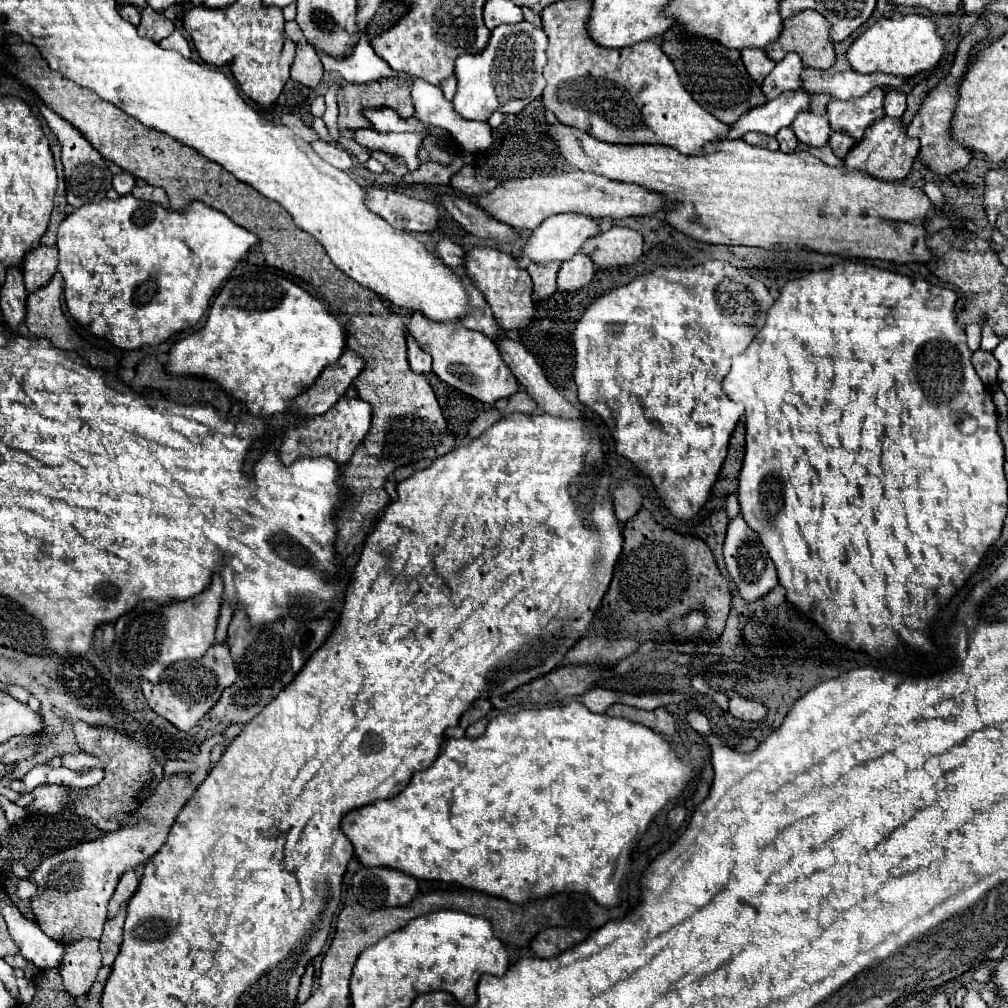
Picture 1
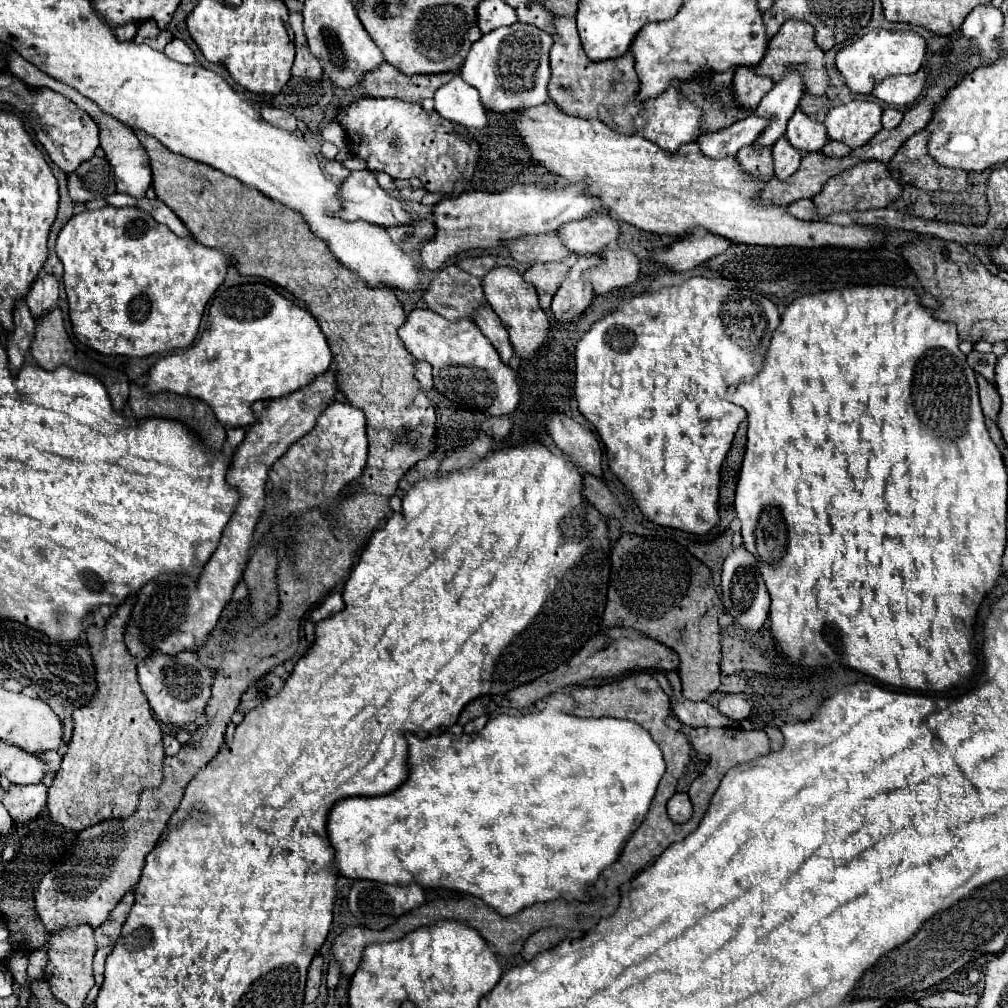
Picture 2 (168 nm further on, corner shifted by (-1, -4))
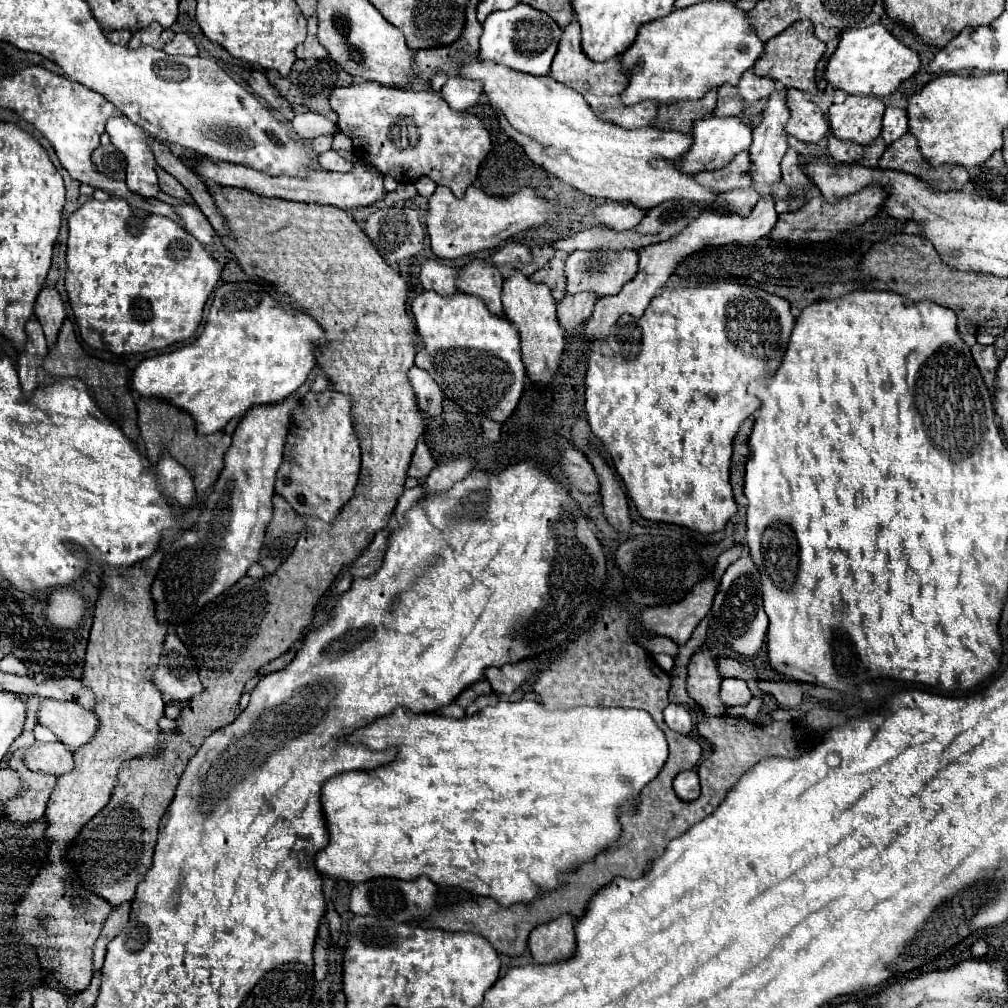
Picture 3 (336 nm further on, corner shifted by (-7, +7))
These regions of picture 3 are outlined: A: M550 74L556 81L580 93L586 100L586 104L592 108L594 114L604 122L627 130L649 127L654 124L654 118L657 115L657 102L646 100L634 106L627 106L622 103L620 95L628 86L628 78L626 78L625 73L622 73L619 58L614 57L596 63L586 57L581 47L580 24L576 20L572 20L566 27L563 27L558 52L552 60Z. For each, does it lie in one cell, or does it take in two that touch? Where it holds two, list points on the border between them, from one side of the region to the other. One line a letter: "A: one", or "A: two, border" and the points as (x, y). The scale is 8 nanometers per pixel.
A: one

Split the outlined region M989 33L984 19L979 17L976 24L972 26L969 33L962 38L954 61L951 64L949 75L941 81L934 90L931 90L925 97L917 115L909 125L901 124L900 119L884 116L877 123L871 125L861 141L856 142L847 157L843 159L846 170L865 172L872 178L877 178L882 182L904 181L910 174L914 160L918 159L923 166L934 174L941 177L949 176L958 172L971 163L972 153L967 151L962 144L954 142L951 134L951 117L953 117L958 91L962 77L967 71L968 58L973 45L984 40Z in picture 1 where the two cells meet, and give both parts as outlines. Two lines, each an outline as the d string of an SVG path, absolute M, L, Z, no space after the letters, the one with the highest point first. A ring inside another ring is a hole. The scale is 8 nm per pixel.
M979 17L976 20L976 24L972 26L969 33L962 38L954 61L951 64L949 75L941 81L940 84L934 90L931 90L925 97L925 101L921 105L917 115L913 117L913 120L906 126L906 136L912 137L919 141L919 153L918 160L923 163L923 166L934 174L941 177L949 176L958 172L971 163L972 153L967 151L962 144L954 142L951 134L951 117L953 117L957 99L958 91L960 89L960 83L962 77L967 71L968 58L971 53L973 45L977 42L984 40L989 33L989 27L986 26L984 19Z
M884 116L877 123L871 125L861 141L856 142L847 157L843 159L846 170L865 172L872 178L877 178L882 182L904 181L910 174L914 160L918 159L919 141L906 136L906 126L901 124L900 119Z

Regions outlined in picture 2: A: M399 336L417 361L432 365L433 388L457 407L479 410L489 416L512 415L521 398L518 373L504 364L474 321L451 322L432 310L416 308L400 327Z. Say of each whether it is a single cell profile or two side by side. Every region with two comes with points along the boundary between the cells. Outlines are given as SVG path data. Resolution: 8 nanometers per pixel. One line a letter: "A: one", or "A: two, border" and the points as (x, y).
A: one

